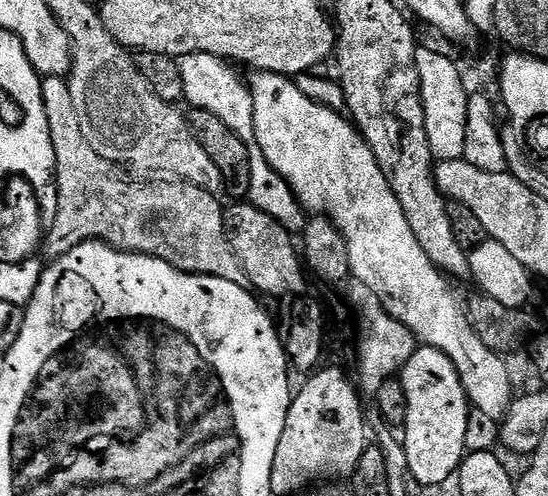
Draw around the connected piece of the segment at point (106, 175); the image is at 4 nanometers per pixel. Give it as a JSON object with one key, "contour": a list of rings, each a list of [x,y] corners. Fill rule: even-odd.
{"contour":[[[42,78],[42,95],[44,96],[44,112],[48,112],[48,128],[52,132],[52,148],[56,152],[56,168],[58,169],[58,207],[54,221],[49,223],[48,235],[44,240],[45,253],[57,260],[81,242],[100,241],[115,250],[127,250],[129,254],[147,254],[153,258],[172,264],[177,270],[189,274],[203,274],[220,280],[234,282],[238,286],[246,286],[246,273],[234,255],[234,247],[230,244],[230,235],[226,233],[224,224],[224,206],[218,203],[218,194],[209,194],[204,188],[193,186],[181,180],[150,180],[154,182],[133,182],[125,178],[123,171],[115,162],[104,160],[84,140],[84,132],[80,132],[80,120],[76,120],[76,108],[72,105],[70,83],[66,78]]]}

